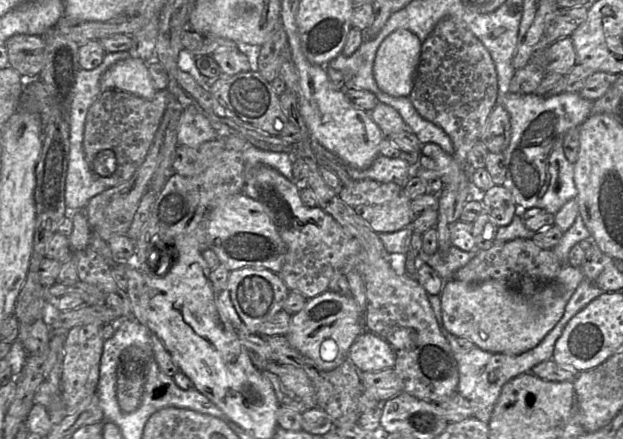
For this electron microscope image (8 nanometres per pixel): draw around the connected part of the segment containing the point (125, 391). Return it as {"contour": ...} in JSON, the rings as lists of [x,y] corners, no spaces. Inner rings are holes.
{"contour":[[[130,346],[121,353],[117,366],[116,396],[123,412],[132,413],[140,406],[151,356],[153,350],[149,353],[139,346]]]}

